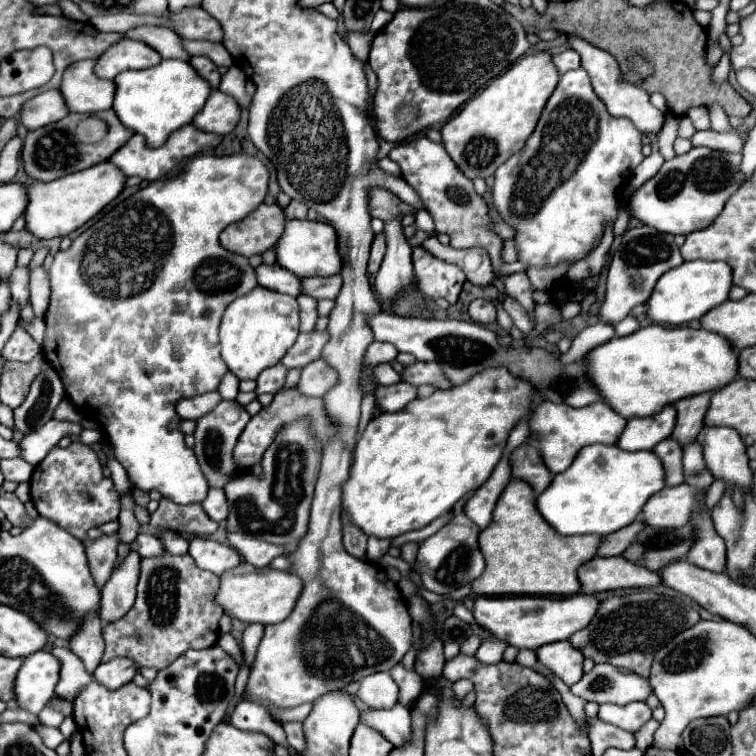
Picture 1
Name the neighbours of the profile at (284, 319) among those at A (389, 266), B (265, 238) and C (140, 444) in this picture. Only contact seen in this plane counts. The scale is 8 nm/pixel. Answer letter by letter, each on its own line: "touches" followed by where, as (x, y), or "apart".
A: apart
B: apart
C: touches (220, 323)

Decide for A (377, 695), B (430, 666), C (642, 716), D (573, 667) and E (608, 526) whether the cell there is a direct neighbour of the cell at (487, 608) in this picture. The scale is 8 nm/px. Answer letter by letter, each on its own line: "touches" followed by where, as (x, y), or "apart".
A: apart
B: apart
C: apart
D: touches (551, 642)
E: apart

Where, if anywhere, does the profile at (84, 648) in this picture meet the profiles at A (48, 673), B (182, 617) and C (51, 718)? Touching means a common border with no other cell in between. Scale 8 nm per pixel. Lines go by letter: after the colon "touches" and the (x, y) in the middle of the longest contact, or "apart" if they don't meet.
A: apart
B: touches (104, 642)
C: apart

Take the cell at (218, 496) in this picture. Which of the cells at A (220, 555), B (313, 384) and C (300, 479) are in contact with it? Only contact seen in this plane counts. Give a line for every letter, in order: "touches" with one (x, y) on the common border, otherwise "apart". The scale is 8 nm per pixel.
A: apart
B: apart
C: touches (227, 503)

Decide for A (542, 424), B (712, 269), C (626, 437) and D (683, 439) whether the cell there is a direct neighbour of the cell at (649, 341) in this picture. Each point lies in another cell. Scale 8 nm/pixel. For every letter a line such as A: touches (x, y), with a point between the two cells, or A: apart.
A: touches (615, 410)
B: touches (679, 325)
C: touches (650, 415)
D: touches (690, 398)

